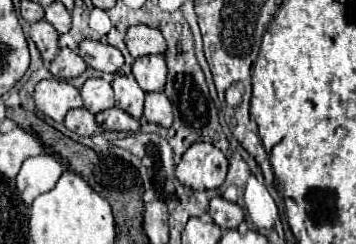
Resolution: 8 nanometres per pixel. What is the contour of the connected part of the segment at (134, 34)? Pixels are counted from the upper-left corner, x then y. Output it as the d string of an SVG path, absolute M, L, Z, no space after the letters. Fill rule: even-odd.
M145 24L131 26L127 30L125 44L127 44L127 50L131 52L133 58L149 56L149 54L163 54L167 48L163 34L157 28L149 28Z

